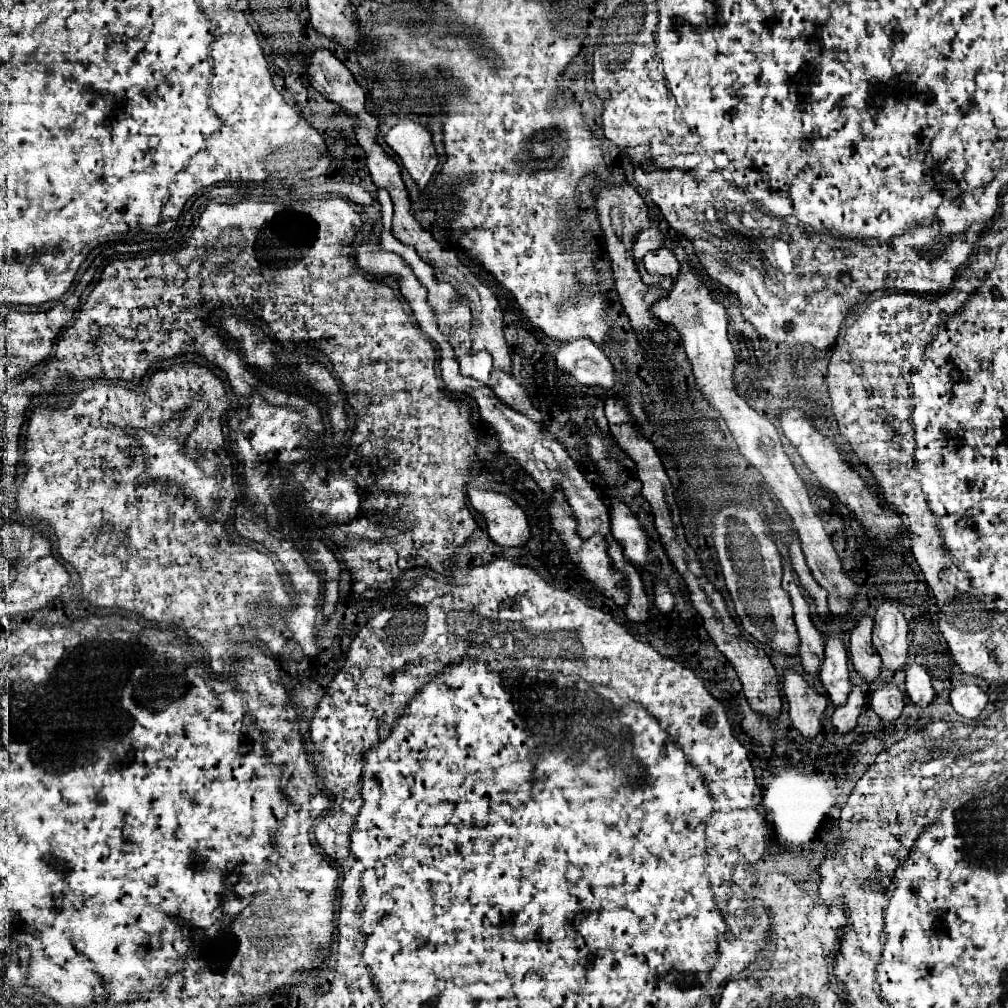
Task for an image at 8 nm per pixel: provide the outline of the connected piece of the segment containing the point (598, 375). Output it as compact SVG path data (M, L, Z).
M575 339L571 343L563 343L555 355L557 367L575 377L581 385L601 385L605 389L611 389L615 385L615 369L607 355L591 341L591 339Z

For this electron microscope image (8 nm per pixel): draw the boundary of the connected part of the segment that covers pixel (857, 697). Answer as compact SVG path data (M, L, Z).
M853 687L853 691L849 693L849 699L843 707L837 707L831 721L837 729L837 733L845 735L849 731L853 731L857 727L857 719L859 719L859 713L863 709L863 703L865 703L865 697L861 693L861 687Z

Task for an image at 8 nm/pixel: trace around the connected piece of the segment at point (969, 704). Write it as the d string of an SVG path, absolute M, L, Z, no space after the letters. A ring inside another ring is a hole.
M959 685L951 691L949 703L953 705L955 713L959 713L965 719L977 719L985 705L989 703L987 695L977 685Z

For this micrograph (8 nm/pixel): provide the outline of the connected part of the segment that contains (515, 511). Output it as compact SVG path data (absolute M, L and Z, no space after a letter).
M469 489L469 501L487 521L489 537L503 547L521 547L529 541L531 531L521 507L503 493Z

